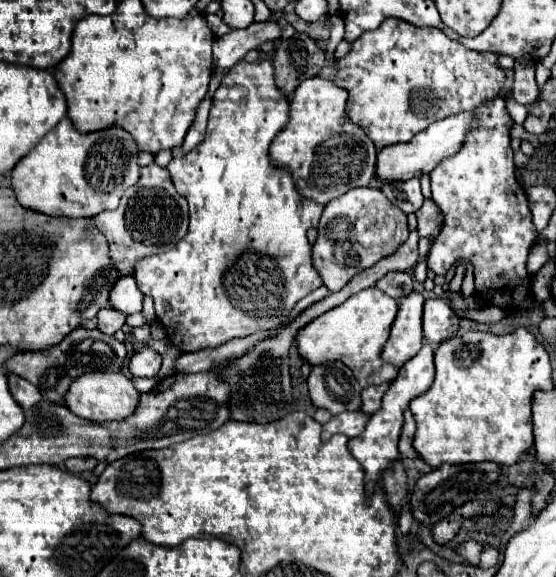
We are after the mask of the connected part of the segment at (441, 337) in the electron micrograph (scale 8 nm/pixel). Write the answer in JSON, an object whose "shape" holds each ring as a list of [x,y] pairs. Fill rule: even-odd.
{"shape":[[[430,298],[424,302],[424,322],[426,322],[424,338],[430,344],[438,346],[440,342],[452,338],[458,332],[460,318],[444,300]]]}

